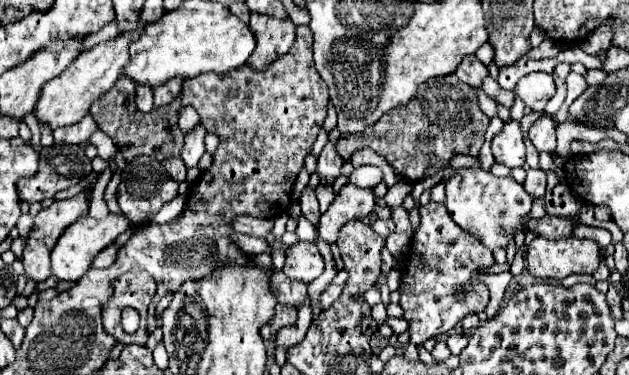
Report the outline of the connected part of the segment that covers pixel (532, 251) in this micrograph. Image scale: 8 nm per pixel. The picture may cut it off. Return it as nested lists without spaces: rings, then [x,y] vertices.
[[[536,238],[528,248],[528,272],[536,278],[564,280],[570,274],[594,274],[600,262],[600,248],[594,240]]]

